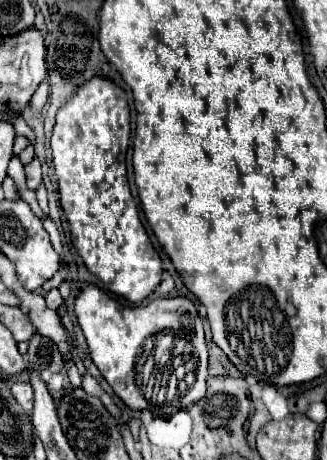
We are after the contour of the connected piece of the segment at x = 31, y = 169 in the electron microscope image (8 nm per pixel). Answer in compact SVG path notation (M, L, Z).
M35 157L29 164L24 166L27 187L35 191L42 183L42 170L39 160Z

